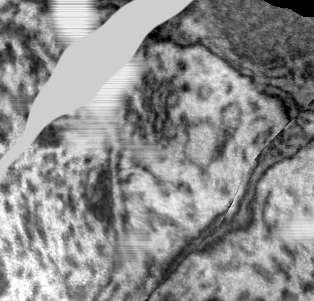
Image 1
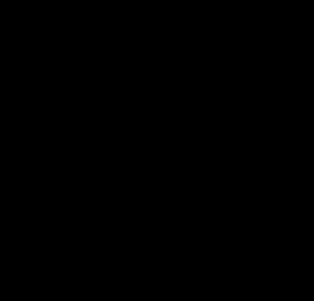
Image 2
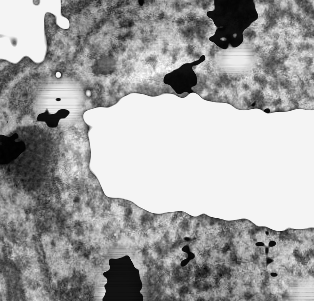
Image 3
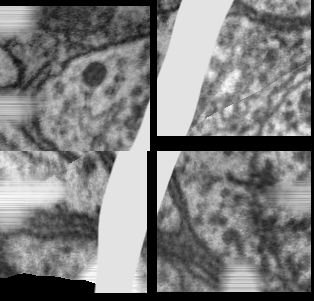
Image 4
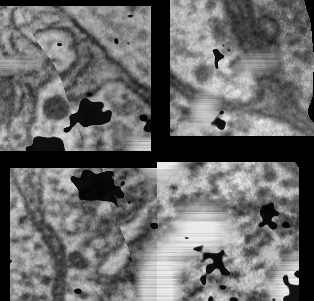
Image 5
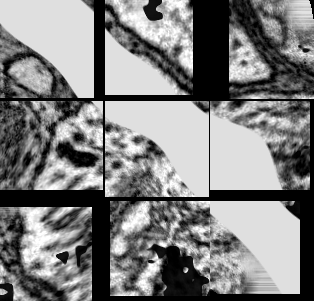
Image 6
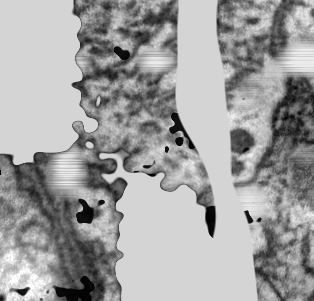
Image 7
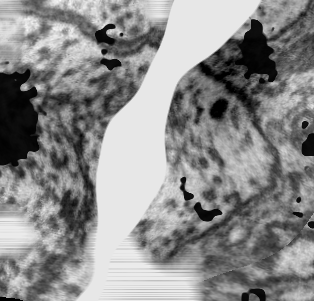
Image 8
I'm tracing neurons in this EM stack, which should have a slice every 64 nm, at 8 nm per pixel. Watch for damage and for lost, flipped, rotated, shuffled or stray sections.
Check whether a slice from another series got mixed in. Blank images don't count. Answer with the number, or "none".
3

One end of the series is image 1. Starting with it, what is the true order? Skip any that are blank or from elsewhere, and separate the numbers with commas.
1, 4, 5, 6, 7, 8

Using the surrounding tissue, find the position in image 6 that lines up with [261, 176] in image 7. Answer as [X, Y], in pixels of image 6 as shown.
[54, 132]

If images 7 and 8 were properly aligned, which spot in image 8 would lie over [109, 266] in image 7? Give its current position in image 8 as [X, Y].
[312, 271]

